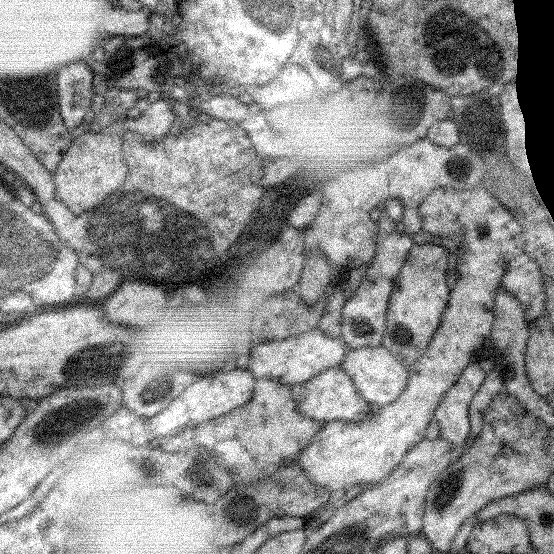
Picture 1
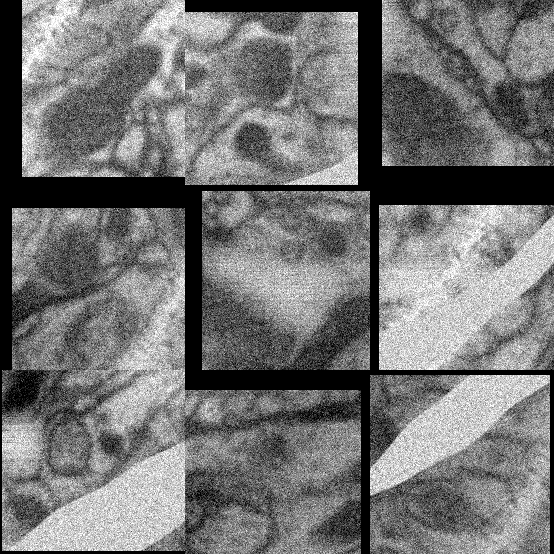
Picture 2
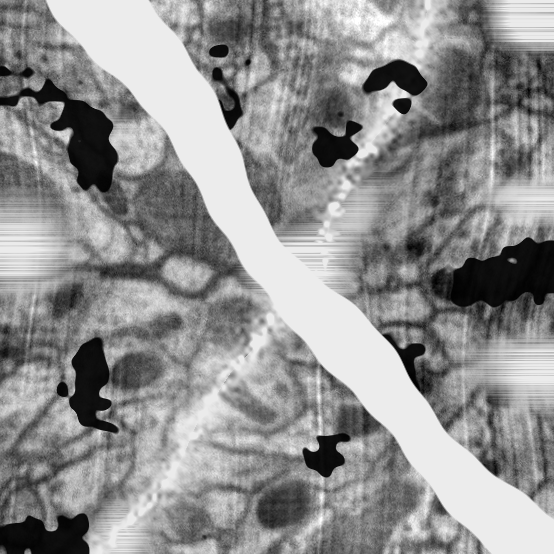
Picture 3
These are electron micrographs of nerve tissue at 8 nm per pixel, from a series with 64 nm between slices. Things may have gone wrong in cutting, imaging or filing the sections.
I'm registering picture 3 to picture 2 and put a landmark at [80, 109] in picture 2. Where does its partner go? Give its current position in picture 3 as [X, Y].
[342, 536]

